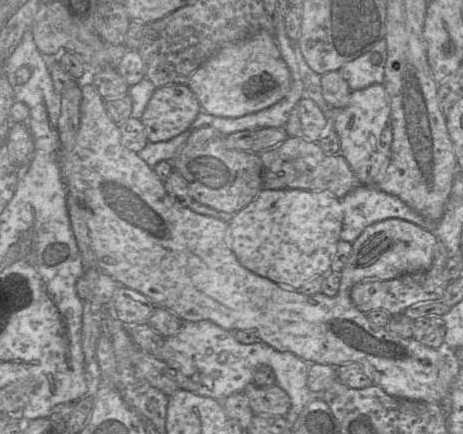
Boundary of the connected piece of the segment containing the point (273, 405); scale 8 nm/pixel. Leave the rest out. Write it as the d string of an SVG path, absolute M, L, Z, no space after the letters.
M253 382L242 391L248 398L254 415L286 416L291 400L277 384L268 387L257 387Z

